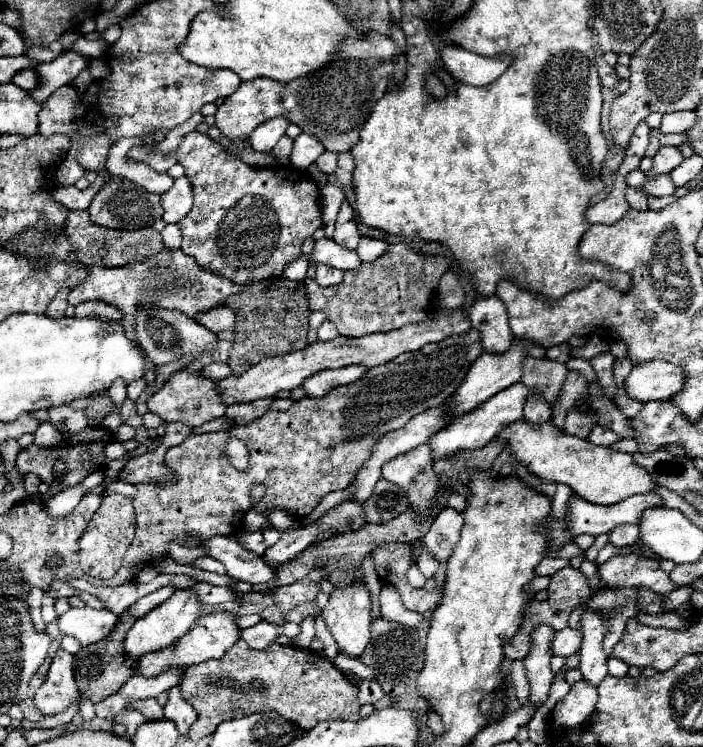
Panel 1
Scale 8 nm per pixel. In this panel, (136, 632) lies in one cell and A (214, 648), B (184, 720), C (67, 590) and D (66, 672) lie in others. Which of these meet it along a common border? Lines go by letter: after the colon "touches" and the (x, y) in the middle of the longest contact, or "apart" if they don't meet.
A: touches (172, 643)
B: apart
C: apart
D: apart

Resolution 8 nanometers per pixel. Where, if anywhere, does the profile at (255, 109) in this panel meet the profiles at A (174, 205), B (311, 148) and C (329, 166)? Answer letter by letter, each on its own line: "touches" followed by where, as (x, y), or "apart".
A: apart
B: touches (316, 138)
C: touches (331, 151)

